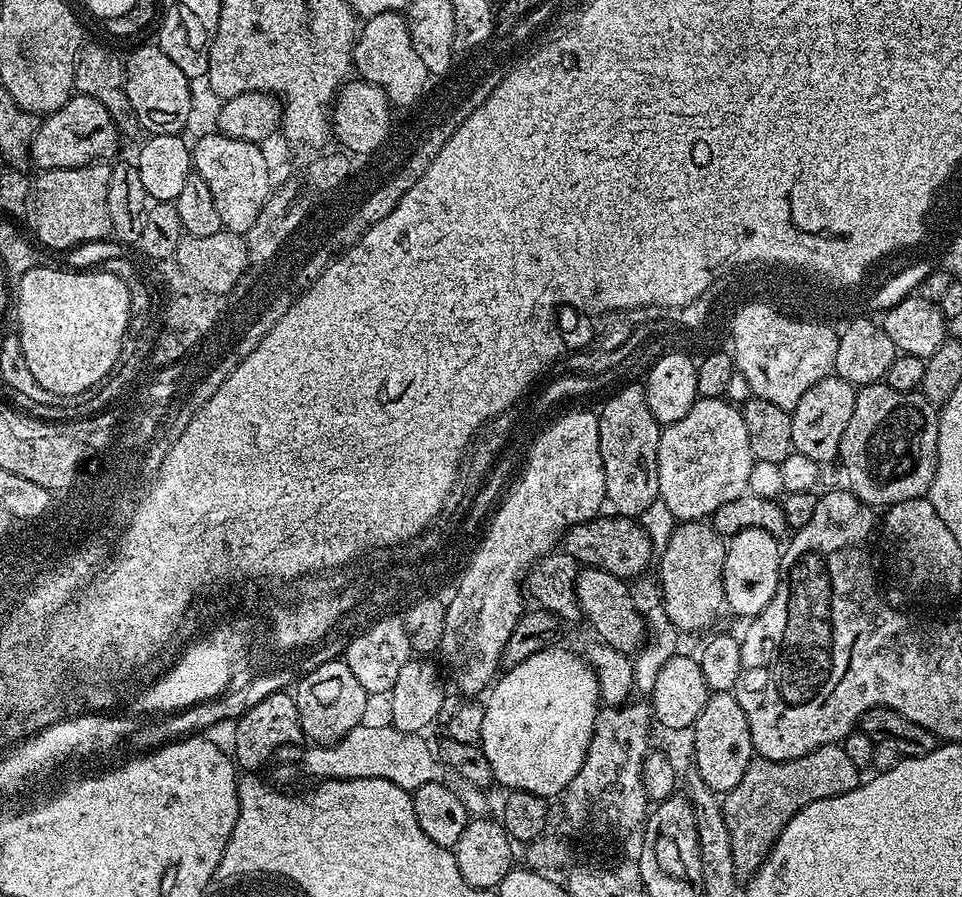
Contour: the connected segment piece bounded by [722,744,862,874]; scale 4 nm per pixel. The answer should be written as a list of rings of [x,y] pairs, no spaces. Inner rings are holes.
[[[827,744],[793,760],[752,759],[750,766],[746,766],[746,774],[742,774],[742,782],[722,796],[726,831],[730,834],[730,850],[737,873],[751,874],[763,866],[786,822],[790,822],[798,810],[822,798],[846,794],[861,783],[861,769],[850,762],[840,744]]]

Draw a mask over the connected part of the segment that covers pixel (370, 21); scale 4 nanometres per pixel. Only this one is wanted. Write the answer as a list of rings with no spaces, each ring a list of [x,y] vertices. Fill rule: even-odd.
[[[387,12],[386,14],[374,14],[363,21],[356,37],[356,44],[352,47],[352,62],[357,77],[374,86],[378,86],[388,96],[396,100],[414,100],[425,95],[430,73],[426,70],[426,62],[418,58],[418,50],[414,50],[414,42],[410,42],[410,30],[408,21],[400,12]]]

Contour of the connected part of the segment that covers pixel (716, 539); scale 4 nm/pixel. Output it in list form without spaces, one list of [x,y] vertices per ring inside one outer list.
[[[685,520],[683,522],[677,523],[676,528],[670,534],[670,542],[666,542],[666,546],[659,553],[658,564],[660,560],[660,596],[664,599],[664,604],[662,604],[662,610],[669,618],[670,623],[672,623],[680,634],[686,634],[686,632],[700,632],[703,628],[708,628],[716,620],[716,615],[719,614],[720,608],[725,607],[724,603],[724,563],[726,562],[726,540],[716,533],[712,528],[711,523],[702,520]]]

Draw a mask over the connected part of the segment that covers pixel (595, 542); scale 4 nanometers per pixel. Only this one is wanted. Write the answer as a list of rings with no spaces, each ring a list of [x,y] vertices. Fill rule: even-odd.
[[[601,514],[596,517],[595,520],[587,520],[584,524],[575,524],[573,528],[568,529],[567,532],[563,533],[562,536],[562,550],[566,554],[570,554],[576,561],[578,561],[581,565],[591,566],[594,568],[601,568],[602,570],[606,570],[610,574],[614,574],[615,576],[619,576],[621,580],[631,581],[633,579],[632,576],[640,576],[644,571],[648,568],[648,563],[653,563],[654,560],[654,549],[652,547],[652,540],[648,537],[648,532],[643,526],[643,523],[639,519],[630,517],[630,516],[617,516],[615,514]]]

